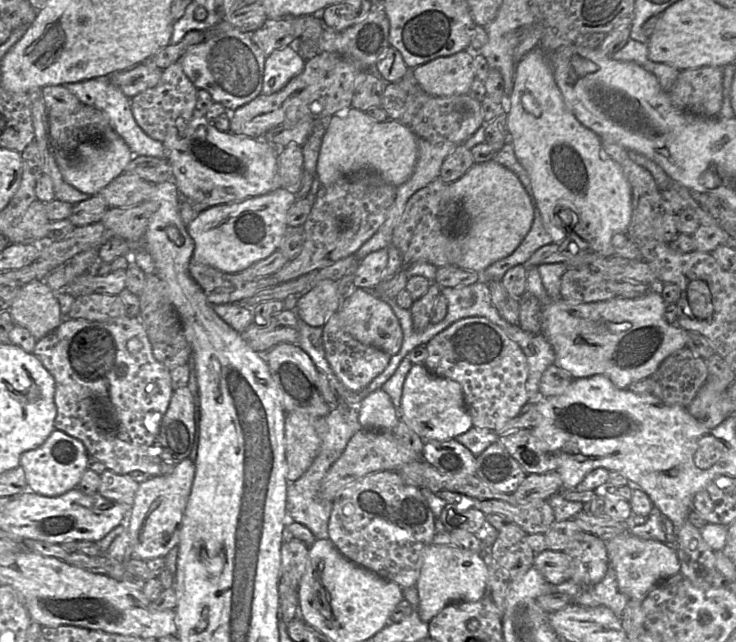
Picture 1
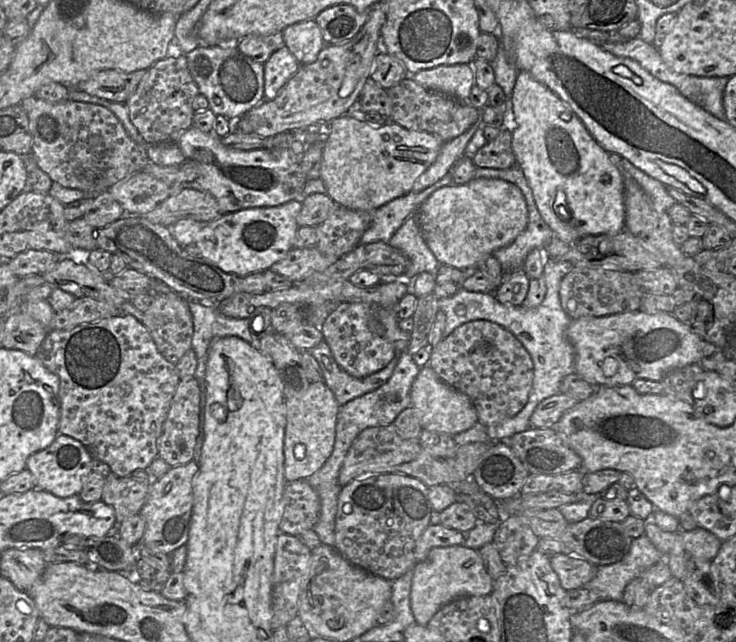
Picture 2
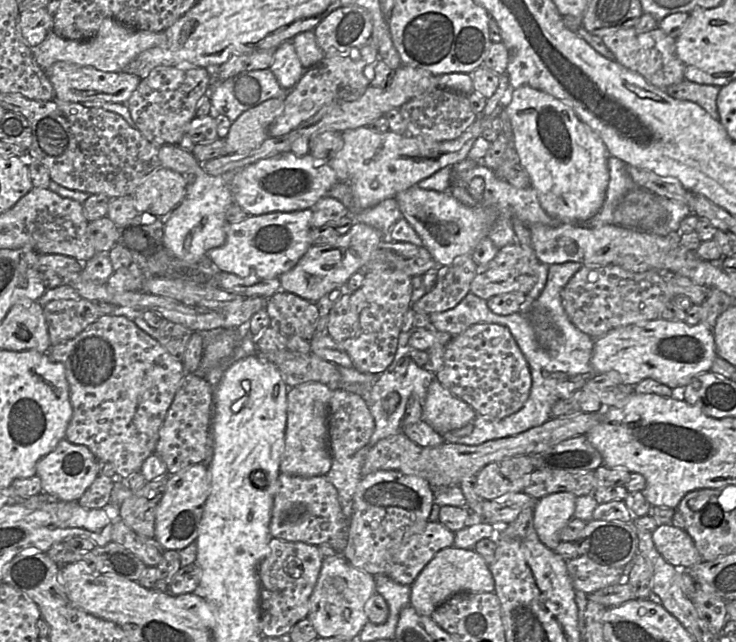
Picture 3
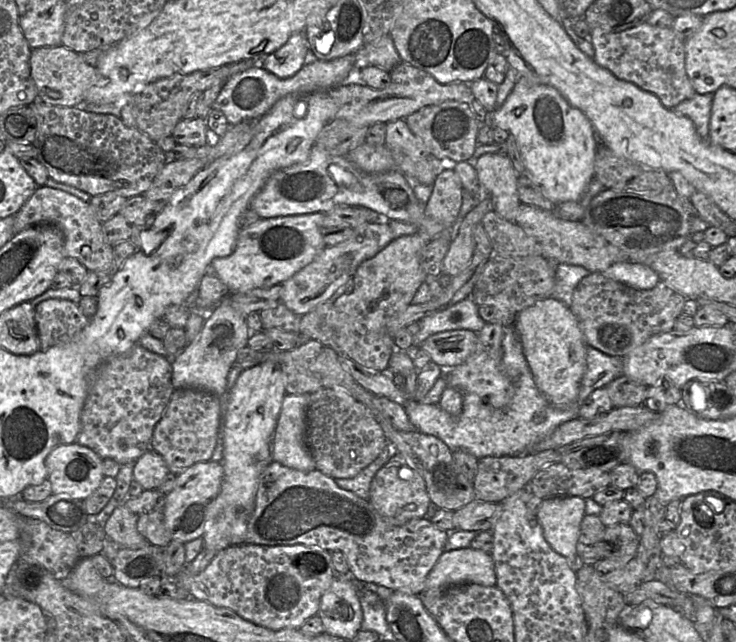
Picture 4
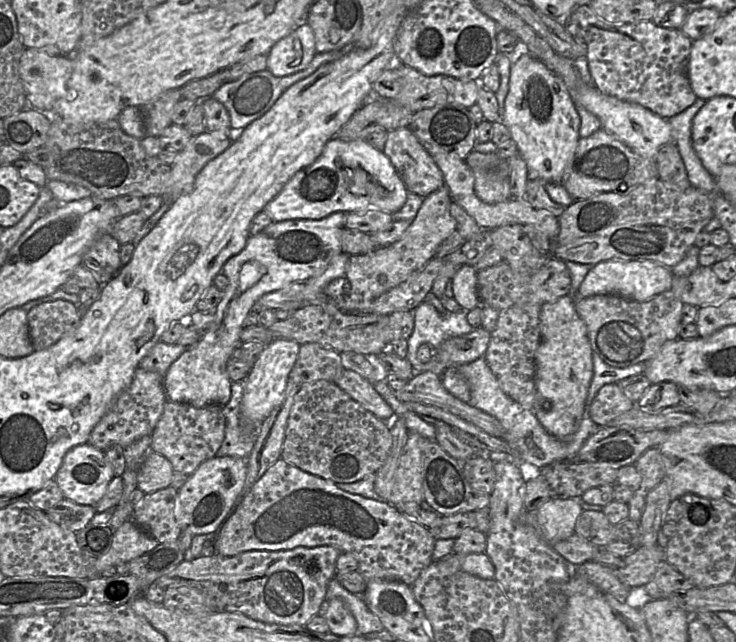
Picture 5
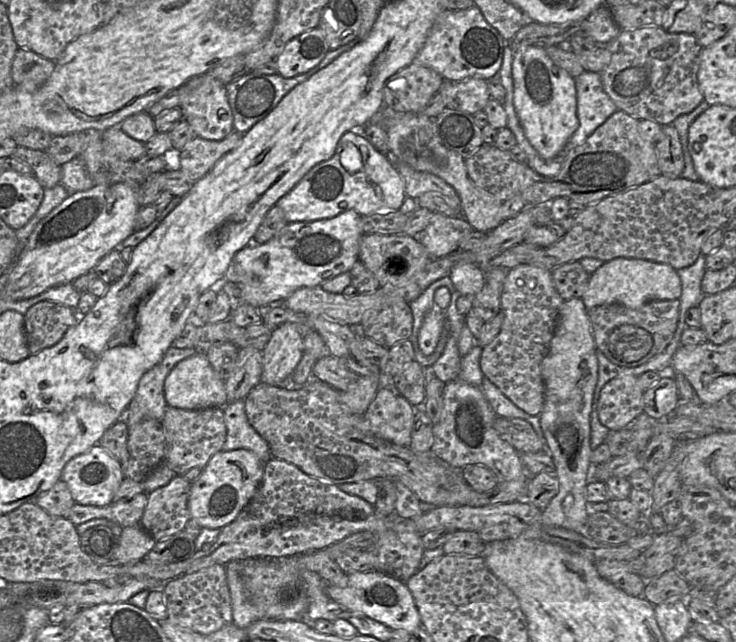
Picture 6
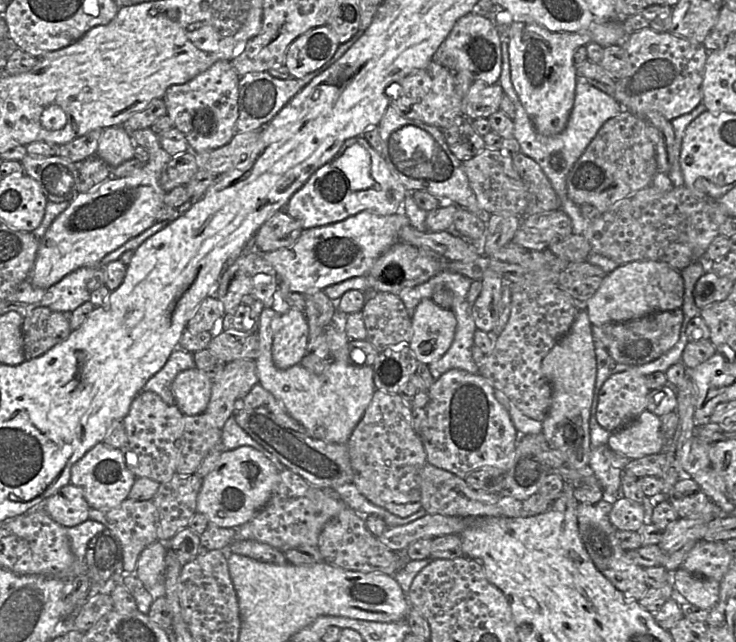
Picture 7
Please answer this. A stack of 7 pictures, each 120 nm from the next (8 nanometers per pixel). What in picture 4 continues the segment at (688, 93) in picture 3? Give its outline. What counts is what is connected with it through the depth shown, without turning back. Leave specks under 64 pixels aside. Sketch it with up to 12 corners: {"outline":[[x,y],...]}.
{"outline":[[695,93],[672,110],[708,139],[714,94]]}

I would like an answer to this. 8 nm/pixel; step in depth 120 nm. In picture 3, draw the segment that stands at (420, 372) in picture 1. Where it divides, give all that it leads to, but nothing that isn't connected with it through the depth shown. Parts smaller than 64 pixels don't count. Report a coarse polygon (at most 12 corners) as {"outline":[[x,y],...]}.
{"outline":[[436,378],[423,421],[441,435],[473,422],[476,411]]}

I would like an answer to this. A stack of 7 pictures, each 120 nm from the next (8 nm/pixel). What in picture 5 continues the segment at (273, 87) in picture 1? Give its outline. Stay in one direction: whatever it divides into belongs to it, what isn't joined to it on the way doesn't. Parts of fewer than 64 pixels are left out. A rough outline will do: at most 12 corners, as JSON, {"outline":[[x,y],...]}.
{"outline":[[306,23],[276,42],[267,70],[276,77],[306,69],[317,53]]}

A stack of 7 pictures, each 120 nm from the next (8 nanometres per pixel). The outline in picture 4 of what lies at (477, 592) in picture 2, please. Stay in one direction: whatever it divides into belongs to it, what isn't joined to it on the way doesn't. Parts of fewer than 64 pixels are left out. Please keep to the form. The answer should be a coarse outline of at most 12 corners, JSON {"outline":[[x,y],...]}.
{"outline":[[460,548],[441,554],[425,590],[463,583],[496,586],[489,553]]}

